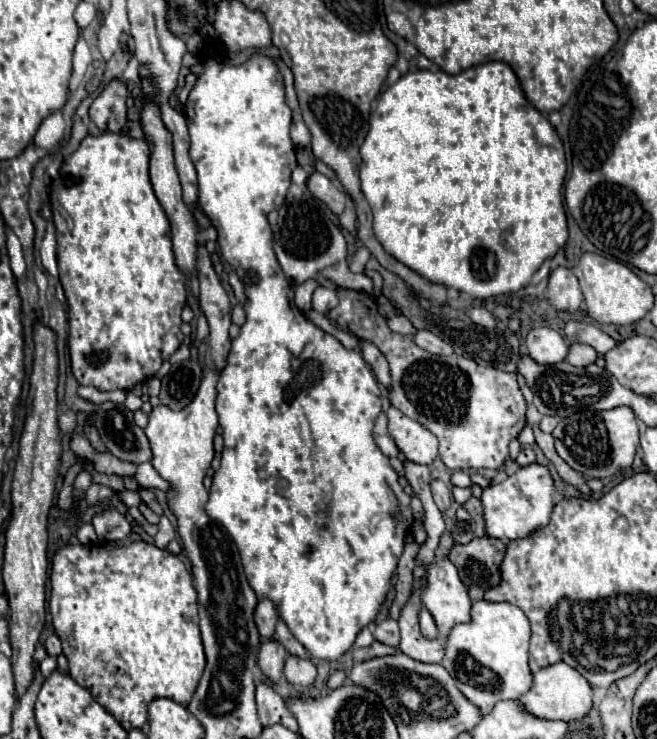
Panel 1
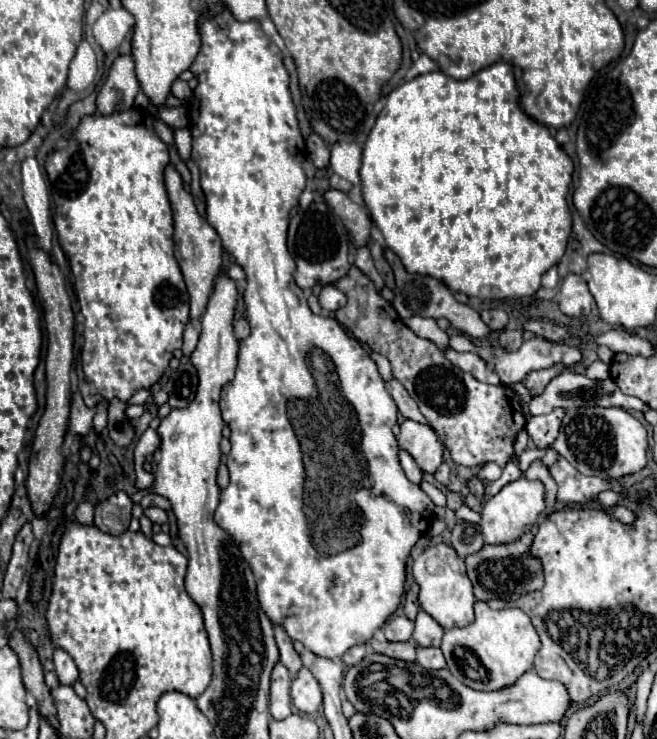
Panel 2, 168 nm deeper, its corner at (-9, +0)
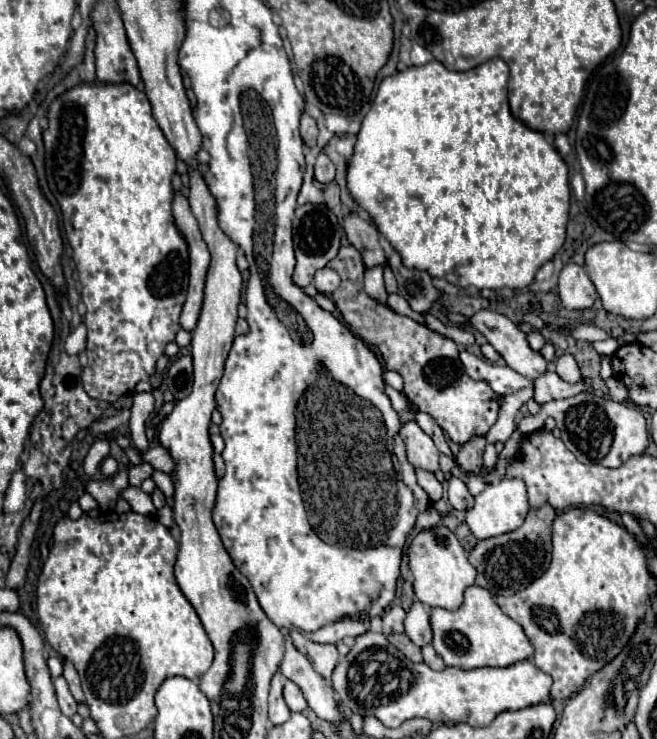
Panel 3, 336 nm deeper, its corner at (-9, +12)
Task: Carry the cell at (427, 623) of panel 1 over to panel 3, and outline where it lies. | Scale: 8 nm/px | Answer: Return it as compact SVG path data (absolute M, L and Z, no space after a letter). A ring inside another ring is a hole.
M415 600L413 606L411 606L411 610L407 612L407 618L405 618L405 634L417 646L429 644L433 640L431 620L429 620L429 608L423 606L419 600Z

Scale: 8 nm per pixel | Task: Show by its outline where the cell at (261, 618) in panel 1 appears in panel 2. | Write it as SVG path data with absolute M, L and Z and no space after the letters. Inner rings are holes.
M275 626L275 640L277 640L279 652L281 652L281 664L291 672L291 676L297 676L297 672L299 672L299 668L303 668L303 664L283 626Z

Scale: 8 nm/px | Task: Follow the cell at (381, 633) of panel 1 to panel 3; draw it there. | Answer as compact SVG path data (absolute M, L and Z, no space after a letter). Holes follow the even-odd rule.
M391 606L383 614L383 634L399 634L403 632L403 620L405 620L405 610L401 606Z

